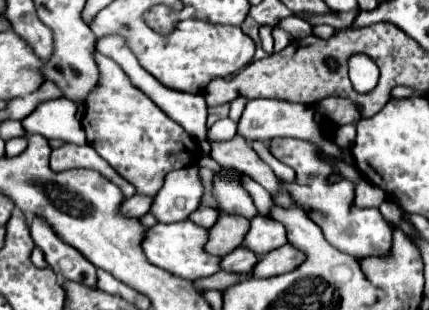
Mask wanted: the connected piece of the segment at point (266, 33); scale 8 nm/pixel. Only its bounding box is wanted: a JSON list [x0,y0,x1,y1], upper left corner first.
[260,26,274,54]

